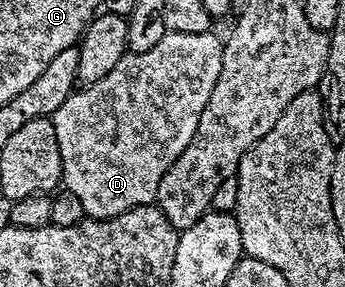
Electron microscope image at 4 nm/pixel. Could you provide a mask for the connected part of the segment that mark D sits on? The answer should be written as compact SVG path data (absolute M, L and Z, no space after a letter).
M168 31L164 35L164 39L160 39L160 43L156 43L156 47L139 53L127 51L120 59L120 63L116 63L116 67L112 67L112 71L108 71L108 75L104 75L104 79L96 79L96 83L79 88L71 93L68 99L64 99L64 103L60 103L52 120L56 131L56 143L60 143L61 184L66 191L80 199L87 218L115 217L132 207L153 205L157 202L160 179L164 179L168 167L172 167L172 163L176 163L176 159L180 159L184 147L188 147L188 143L192 143L198 130L200 115L204 111L204 107L208 107L208 99L212 99L212 87L216 87L216 79L220 79L224 41L221 36L218 38L216 33L214 31L209 33L171 33Z

